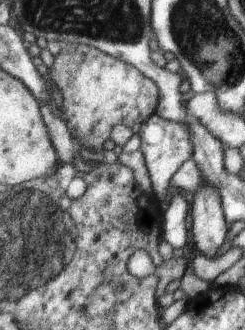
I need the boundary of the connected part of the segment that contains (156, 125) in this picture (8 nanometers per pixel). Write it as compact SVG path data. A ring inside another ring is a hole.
M156 112L140 127L141 145L140 149L143 153L147 172L151 180L151 188L156 198L161 198L168 202L169 185L171 178L175 176L175 172L191 159L193 156L193 146L191 146L191 130L187 124L183 122L175 122L173 120L165 120Z

